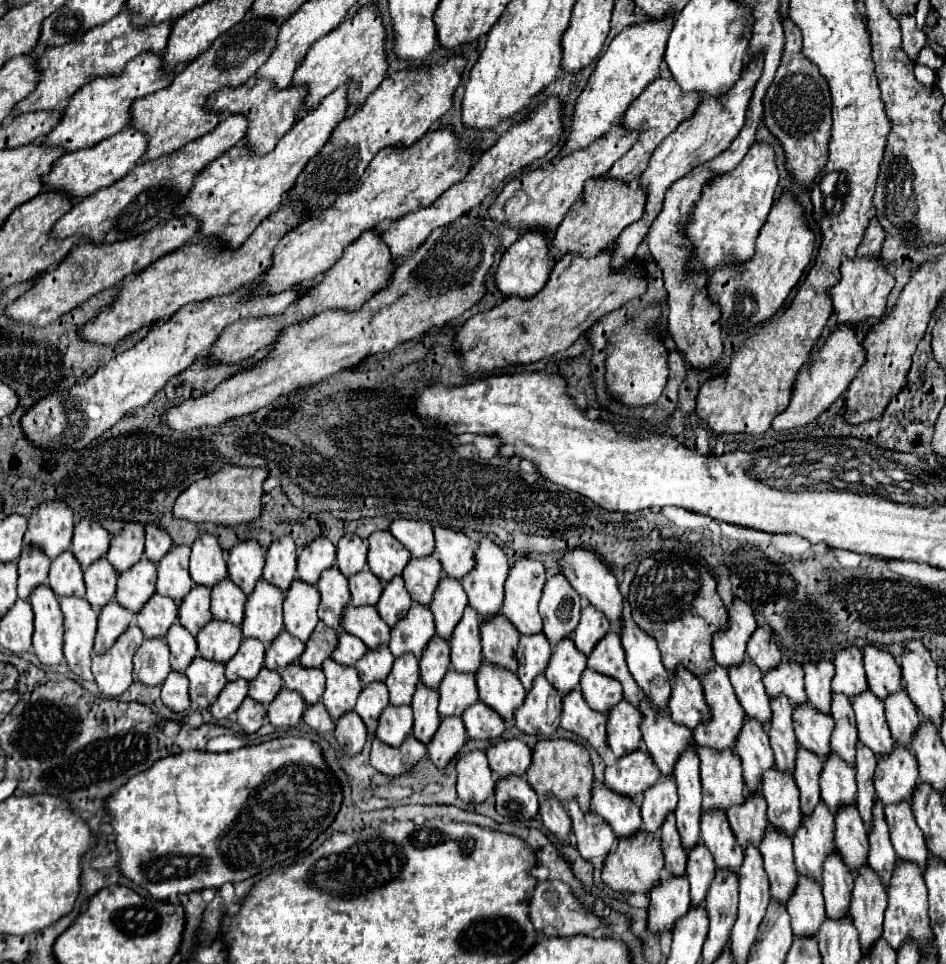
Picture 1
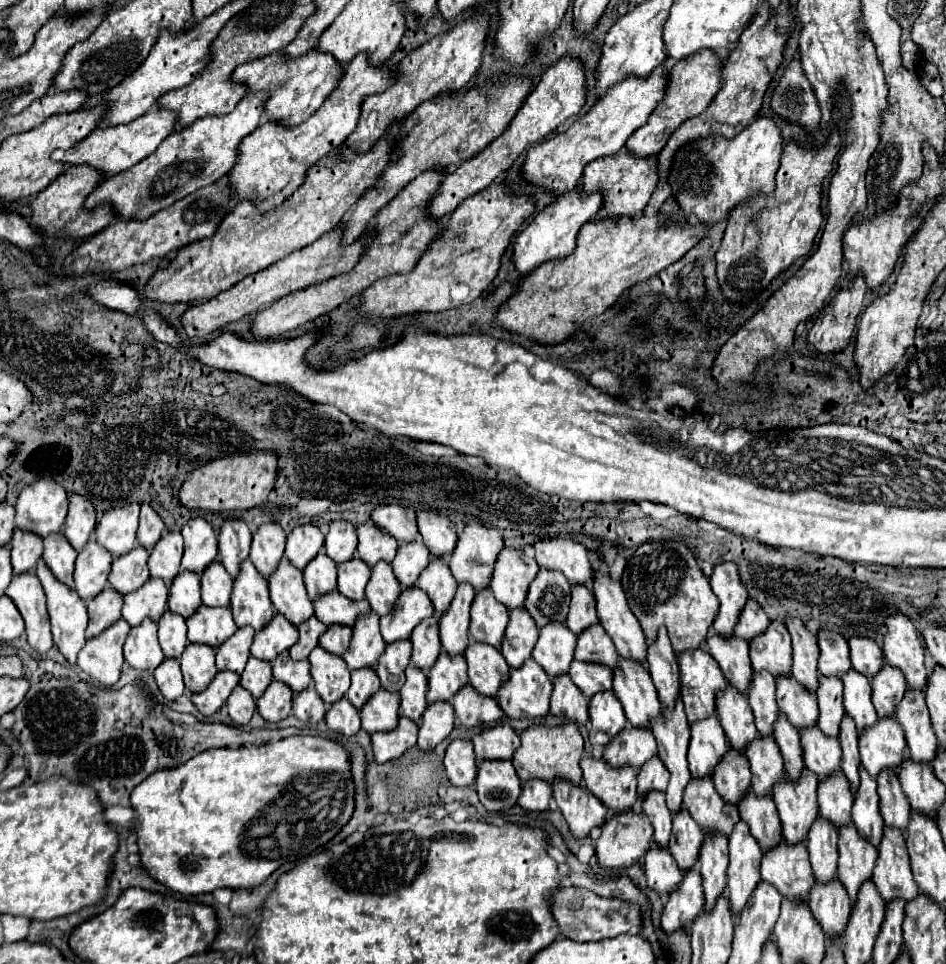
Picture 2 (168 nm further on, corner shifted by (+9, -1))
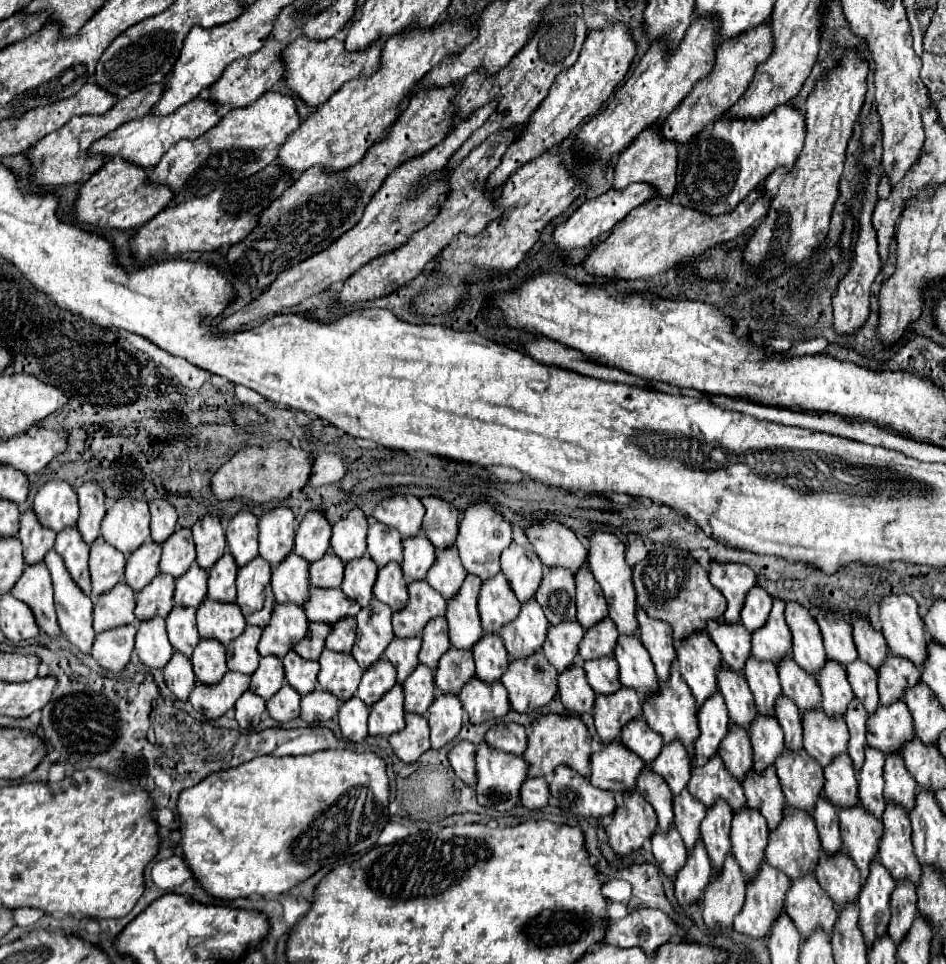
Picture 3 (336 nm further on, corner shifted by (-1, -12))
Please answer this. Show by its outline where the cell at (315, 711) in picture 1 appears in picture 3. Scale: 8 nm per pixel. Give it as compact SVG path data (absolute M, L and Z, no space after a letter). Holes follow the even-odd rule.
M316 689L312 693L302 695L300 707L302 707L300 717L306 723L316 725L316 723L324 723L324 721L328 721L328 719L332 719L336 715L338 699L336 699L336 695L330 695L324 689Z

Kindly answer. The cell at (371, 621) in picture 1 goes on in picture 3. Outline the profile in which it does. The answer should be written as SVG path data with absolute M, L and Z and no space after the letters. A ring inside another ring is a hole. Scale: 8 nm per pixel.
M310 587L304 601L304 611L308 621L320 621L334 625L340 617L354 617L360 605L348 599L342 589L318 589Z

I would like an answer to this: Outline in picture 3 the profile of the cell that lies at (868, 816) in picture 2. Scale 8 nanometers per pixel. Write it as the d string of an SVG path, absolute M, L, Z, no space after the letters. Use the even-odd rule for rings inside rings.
M866 745L866 759L862 769L858 771L858 797L862 807L866 811L874 813L880 817L884 813L886 801L884 801L884 777L882 777L882 767L884 767L884 753L878 749L872 749Z

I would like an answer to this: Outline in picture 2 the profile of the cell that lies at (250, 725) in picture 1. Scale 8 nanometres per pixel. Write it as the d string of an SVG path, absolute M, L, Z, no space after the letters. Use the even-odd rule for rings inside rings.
M236 686L236 690L230 694L226 706L228 706L228 714L236 726L246 726L256 712L254 698L242 686Z

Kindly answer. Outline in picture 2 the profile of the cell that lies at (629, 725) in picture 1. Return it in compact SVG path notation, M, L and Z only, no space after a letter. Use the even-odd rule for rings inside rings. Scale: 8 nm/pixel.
M612 690L600 692L590 700L590 742L592 746L608 746L626 726L624 710L616 702Z

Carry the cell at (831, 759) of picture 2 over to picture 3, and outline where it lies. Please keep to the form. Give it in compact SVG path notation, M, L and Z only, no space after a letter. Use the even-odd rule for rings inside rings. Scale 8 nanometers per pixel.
M812 709L802 715L802 727L806 737L804 749L822 767L846 751L848 727L844 723L844 717L826 717L822 709Z

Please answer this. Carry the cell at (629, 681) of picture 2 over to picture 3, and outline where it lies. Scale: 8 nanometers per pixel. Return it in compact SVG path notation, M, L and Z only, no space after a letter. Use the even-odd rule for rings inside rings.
M620 635L614 657L620 663L620 683L636 689L642 697L658 689L658 677L652 659L636 635Z

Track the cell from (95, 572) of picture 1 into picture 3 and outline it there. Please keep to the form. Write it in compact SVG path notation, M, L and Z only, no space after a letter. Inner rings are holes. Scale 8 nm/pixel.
M98 537L90 547L90 575L92 575L92 593L102 595L110 591L124 577L126 557L114 549L108 541Z

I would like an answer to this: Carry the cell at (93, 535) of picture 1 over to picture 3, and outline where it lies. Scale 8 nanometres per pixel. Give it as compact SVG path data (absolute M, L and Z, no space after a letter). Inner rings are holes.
M84 483L76 489L78 493L78 499L80 499L80 517L78 517L78 531L80 535L84 537L84 541L88 545L92 545L92 541L100 535L100 523L102 523L102 517L106 513L106 507L104 507L104 491L98 483Z

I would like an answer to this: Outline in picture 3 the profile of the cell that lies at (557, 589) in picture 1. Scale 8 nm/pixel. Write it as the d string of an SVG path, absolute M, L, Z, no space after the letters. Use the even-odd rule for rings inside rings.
M550 567L546 569L534 597L542 605L548 621L552 625L558 625L562 621L576 619L574 593L576 593L574 573L570 573L564 567Z

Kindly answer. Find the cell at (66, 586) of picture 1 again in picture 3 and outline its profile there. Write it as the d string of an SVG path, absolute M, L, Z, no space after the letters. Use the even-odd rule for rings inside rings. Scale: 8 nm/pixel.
M76 527L62 529L62 533L58 533L56 537L54 549L64 559L66 569L70 571L74 583L86 595L92 595L92 583L90 583L90 573L88 573L88 549L90 547L84 543L78 529Z

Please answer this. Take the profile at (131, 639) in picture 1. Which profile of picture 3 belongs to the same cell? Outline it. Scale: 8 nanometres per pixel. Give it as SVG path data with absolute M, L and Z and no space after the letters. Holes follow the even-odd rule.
M134 625L102 631L96 635L90 653L102 667L118 673L130 661L130 655L134 651L134 635L136 635Z

